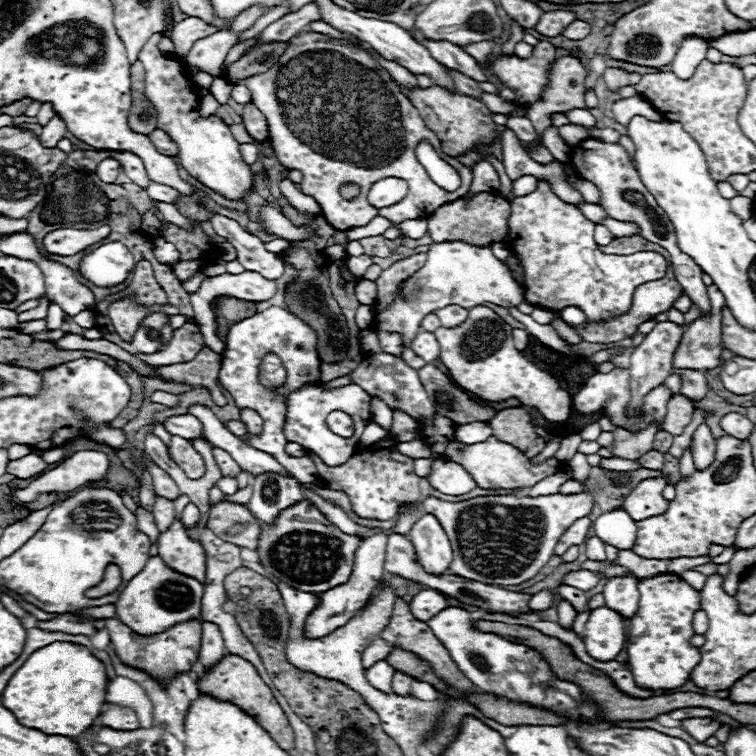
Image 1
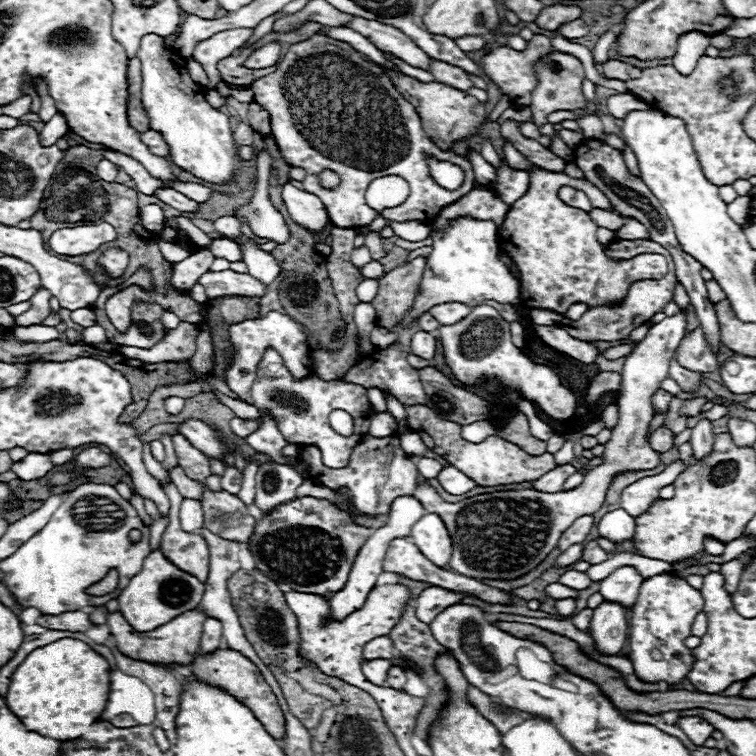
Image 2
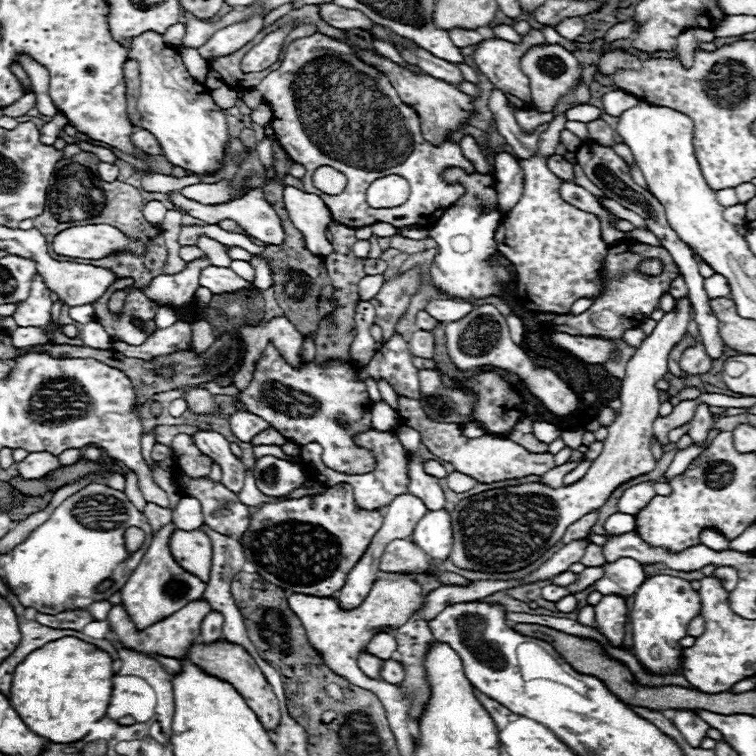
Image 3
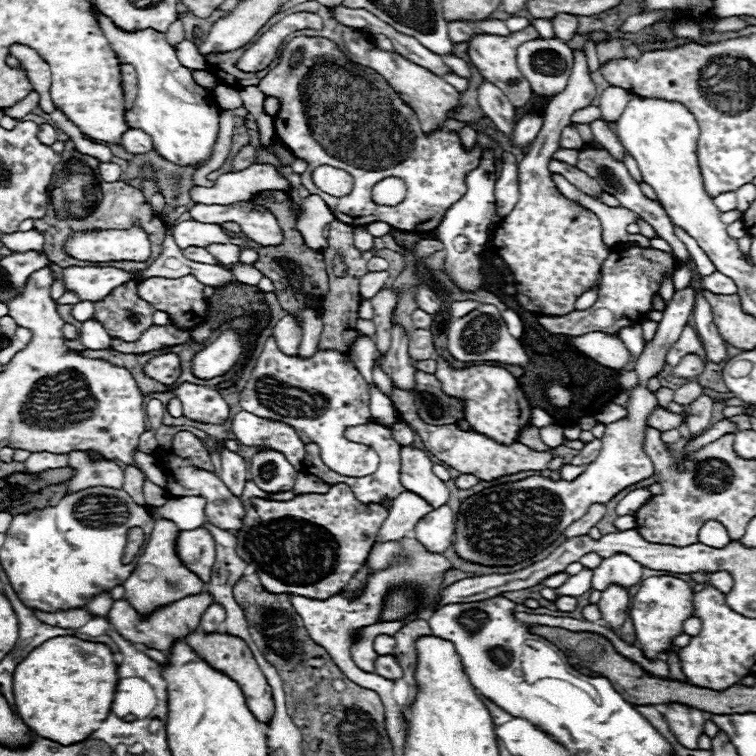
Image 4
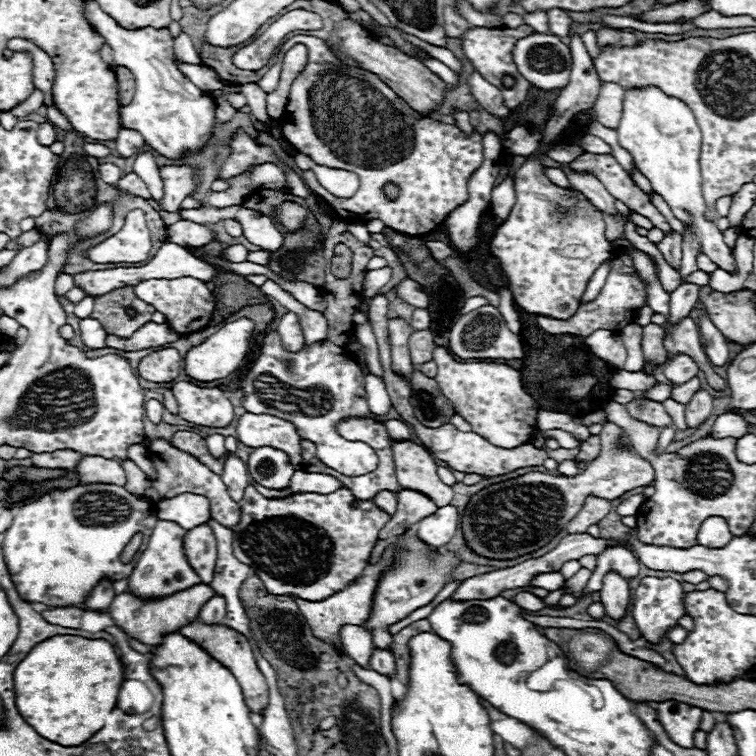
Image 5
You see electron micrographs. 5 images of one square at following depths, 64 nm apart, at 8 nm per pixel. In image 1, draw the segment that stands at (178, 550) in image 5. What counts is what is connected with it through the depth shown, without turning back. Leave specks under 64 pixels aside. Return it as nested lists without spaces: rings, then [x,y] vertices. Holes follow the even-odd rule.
[[[152,556],[148,564],[138,572],[124,588],[116,602],[116,618],[120,618],[128,628],[132,628],[140,636],[152,636],[158,632],[164,632],[172,628],[174,624],[188,622],[188,620],[202,620],[202,594],[204,584],[198,580],[192,580],[188,576],[180,576],[178,572],[172,572],[160,556]]]

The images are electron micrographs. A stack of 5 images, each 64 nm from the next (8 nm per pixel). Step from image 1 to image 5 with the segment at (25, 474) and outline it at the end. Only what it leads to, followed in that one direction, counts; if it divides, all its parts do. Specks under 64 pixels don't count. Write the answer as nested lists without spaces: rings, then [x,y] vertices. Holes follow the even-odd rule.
[[[56,450],[56,452],[42,452],[42,454],[32,454],[32,466],[34,468],[64,468],[72,470],[74,464],[80,460],[80,452],[72,450]]]

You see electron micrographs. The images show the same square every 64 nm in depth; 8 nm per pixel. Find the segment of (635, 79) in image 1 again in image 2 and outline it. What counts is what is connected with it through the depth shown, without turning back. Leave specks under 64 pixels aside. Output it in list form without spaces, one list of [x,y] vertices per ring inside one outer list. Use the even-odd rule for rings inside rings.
[[[608,60],[608,62],[600,68],[600,72],[602,72],[606,78],[610,78],[610,80],[622,80],[622,82],[634,80],[634,78],[640,78],[640,76],[642,76],[642,70],[638,70],[638,68],[634,68],[634,66],[628,66],[628,64],[624,64],[624,62],[618,62],[618,60]]]

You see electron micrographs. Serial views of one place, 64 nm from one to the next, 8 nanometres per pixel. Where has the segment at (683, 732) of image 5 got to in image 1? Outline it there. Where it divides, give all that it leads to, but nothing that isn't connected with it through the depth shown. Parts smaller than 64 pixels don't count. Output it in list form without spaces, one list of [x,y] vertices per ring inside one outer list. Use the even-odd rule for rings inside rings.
[[[688,718],[688,720],[682,720],[682,728],[694,740],[704,742],[710,736],[714,736],[714,732],[720,728],[720,720],[714,720],[714,718]]]

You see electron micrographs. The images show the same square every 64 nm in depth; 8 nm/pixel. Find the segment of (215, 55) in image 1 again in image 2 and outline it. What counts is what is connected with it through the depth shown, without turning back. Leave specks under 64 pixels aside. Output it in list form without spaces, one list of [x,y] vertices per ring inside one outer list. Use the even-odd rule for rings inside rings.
[[[236,28],[236,30],[224,30],[224,32],[218,32],[214,36],[210,36],[208,40],[202,40],[196,44],[194,52],[192,52],[192,60],[196,60],[204,72],[208,74],[210,82],[212,82],[212,88],[222,80],[220,78],[220,72],[216,68],[216,64],[224,58],[230,56],[230,52],[238,46],[242,46],[250,36],[252,36],[254,30],[250,28]]]

